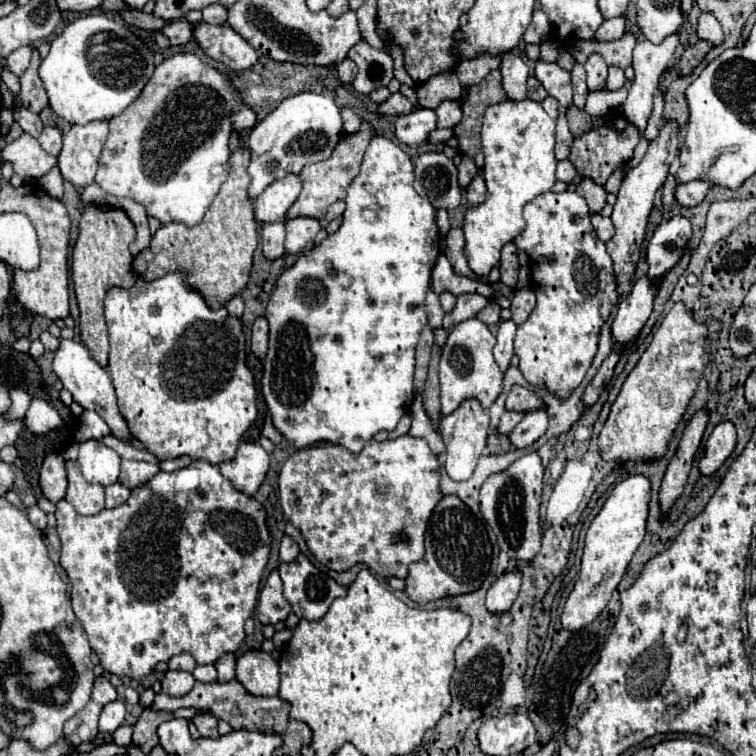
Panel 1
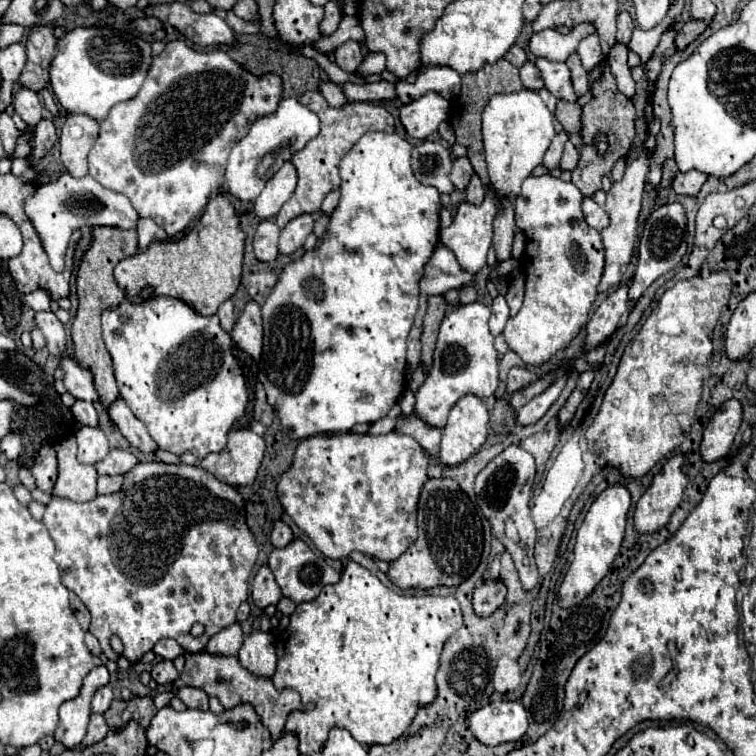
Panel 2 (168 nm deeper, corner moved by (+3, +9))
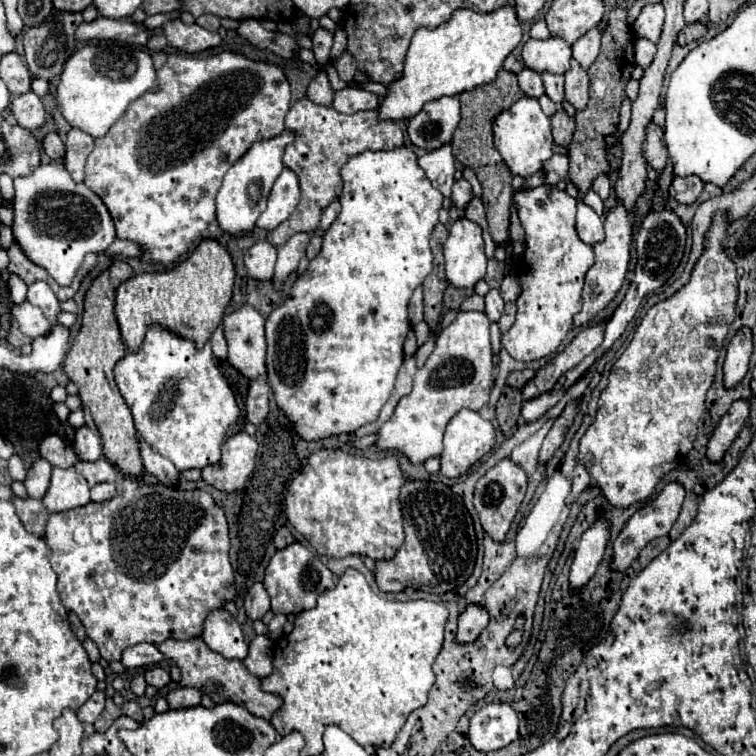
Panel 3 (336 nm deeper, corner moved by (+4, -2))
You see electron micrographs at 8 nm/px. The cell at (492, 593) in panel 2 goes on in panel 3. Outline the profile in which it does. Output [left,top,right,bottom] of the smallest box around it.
[456,604,490,642]

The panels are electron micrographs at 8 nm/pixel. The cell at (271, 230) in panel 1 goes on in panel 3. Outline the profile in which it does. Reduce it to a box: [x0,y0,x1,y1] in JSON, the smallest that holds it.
[244,240,276,280]

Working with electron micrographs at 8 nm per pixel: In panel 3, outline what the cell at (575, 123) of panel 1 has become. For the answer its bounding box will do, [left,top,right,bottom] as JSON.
[550,108,576,146]

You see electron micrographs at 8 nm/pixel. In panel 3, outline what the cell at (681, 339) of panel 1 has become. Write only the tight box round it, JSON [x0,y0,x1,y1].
[578,212,738,508]

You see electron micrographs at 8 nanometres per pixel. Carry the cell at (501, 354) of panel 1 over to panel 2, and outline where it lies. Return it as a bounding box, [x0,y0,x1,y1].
[489,295,509,335]

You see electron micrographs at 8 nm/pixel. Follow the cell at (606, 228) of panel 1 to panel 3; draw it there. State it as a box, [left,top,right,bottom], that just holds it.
[566,180,604,244]

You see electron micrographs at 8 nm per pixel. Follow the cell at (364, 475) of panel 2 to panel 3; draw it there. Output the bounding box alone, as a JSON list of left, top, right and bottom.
[284,450,406,560]

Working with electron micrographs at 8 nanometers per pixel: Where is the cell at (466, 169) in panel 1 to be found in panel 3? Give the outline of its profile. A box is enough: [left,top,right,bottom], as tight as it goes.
[452,178,472,208]

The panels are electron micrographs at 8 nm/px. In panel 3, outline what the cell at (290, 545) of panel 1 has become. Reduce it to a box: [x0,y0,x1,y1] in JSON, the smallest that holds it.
[274,526,294,550]

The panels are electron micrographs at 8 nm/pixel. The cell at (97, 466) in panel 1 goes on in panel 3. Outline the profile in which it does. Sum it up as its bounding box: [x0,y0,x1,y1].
[72,426,102,462]

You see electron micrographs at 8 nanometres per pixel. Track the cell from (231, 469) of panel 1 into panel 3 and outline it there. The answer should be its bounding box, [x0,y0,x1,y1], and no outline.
[202,432,256,492]

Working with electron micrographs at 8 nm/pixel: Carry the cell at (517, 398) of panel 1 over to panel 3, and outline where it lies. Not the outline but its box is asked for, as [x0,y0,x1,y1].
[508,368,534,388]

